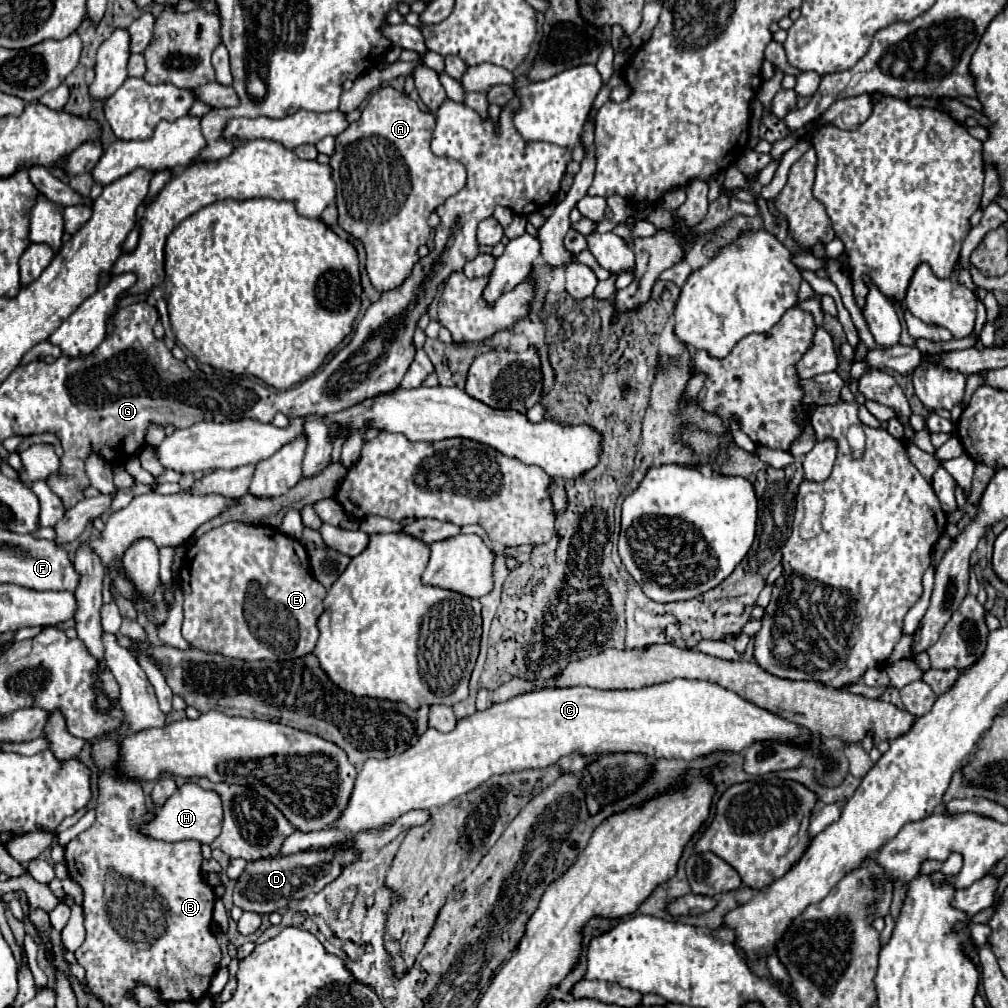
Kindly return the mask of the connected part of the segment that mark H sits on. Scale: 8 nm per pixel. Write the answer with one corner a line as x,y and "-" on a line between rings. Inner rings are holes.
184,784
180,790
176,790
170,800
162,808
150,808
154,812
154,820
142,828
144,834
166,840
166,842
178,842
178,840
198,840
198,842
212,842
220,830
222,830
222,800
216,792
204,790
198,784

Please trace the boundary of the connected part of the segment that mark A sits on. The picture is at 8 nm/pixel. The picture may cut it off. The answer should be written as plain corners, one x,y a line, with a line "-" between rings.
382,86
370,96
360,120
352,122
336,136
336,150
330,156
330,166
334,168
336,182
336,206
340,214
338,224
364,244
366,270
374,288
380,292
398,288
398,284
410,276
410,268
420,258
416,250
426,244
430,236
428,216
446,198
458,194
466,184
466,168
460,162
432,154
430,140
434,124
436,116
432,112
422,112
406,94
394,90
392,86

